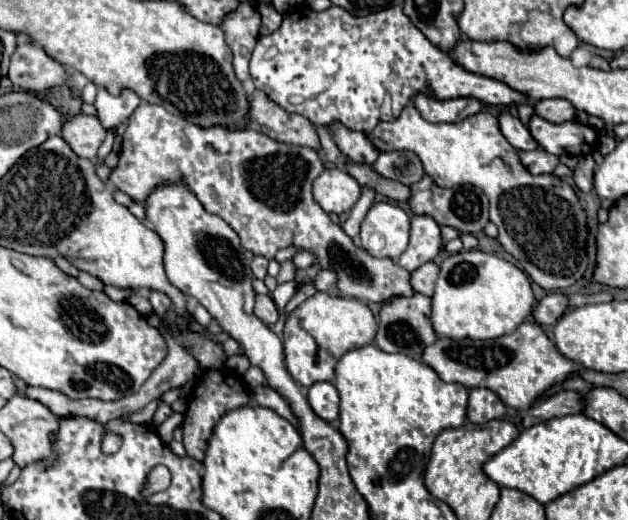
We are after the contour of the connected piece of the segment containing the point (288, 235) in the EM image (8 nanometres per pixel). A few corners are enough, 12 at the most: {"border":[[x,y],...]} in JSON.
{"border":[[141,103],[111,183],[183,179],[241,245],[311,251],[343,295],[411,295],[313,201],[317,151]]}

